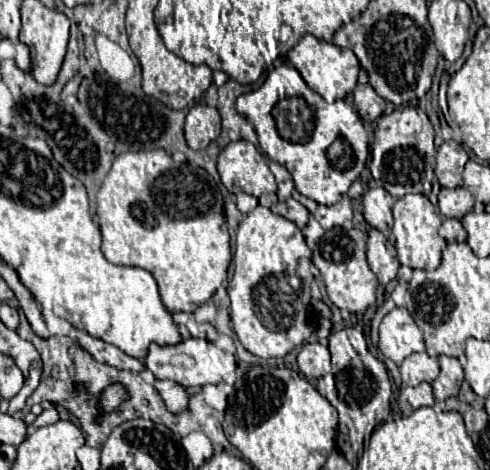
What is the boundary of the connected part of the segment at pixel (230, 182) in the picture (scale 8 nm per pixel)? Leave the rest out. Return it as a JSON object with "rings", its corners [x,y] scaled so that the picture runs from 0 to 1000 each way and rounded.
{"rings":[[[510,300],[465,304],[445,330],[445,368],[469,411],[506,411],[518,419],[563,411],[563,385],[543,338]]]}

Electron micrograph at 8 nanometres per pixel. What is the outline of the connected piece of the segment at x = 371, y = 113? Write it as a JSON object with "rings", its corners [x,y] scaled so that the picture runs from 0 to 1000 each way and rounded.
{"rings":[[[731,181],[722,194],[722,228],[743,257],[767,257],[788,232],[788,215],[755,181]]]}

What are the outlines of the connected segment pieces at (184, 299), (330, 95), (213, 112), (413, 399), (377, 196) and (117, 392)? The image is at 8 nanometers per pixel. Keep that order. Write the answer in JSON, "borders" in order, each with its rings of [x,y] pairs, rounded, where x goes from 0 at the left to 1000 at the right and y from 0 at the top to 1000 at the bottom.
{"borders":[[[[331,317],[249,326],[233,338],[196,428],[212,547],[233,564],[269,564],[306,577],[327,611],[327,632],[343,662],[400,662],[461,598],[461,577],[473,551],[469,500],[461,487],[453,411],[424,364],[359,347]]],[[[620,74],[608,87],[608,96],[592,104],[588,126],[612,151],[624,181],[637,194],[645,194],[649,202],[657,202],[657,211],[665,211],[665,219],[678,219],[686,211],[702,211],[727,185],[727,168],[731,168],[731,155],[735,155],[735,134],[714,104],[698,104],[690,96],[653,87],[641,74]]],[[[396,223],[380,245],[380,304],[392,317],[420,317],[449,287],[449,245],[441,228]]],[[[857,815],[849,823],[824,823],[812,840],[812,862],[824,883],[837,883],[853,866],[882,866],[886,840],[878,815]]],[[[755,402],[743,411],[743,462],[747,470],[780,496],[796,496],[800,487],[800,436],[804,419],[780,402]]],[[[224,819],[208,845],[204,845],[204,866],[216,870],[216,874],[229,874],[233,866],[241,866],[253,849],[261,849],[257,840],[257,828],[249,819]]]]}

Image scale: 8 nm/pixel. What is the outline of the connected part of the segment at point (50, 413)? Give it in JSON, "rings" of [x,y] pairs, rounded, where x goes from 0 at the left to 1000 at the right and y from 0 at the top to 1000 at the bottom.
{"rings":[[[102,866],[102,870],[86,874],[86,879],[73,887],[73,896],[69,896],[65,904],[69,904],[69,909],[82,909],[82,904],[114,900],[114,896],[118,896],[118,874],[114,874],[114,866]]]}

